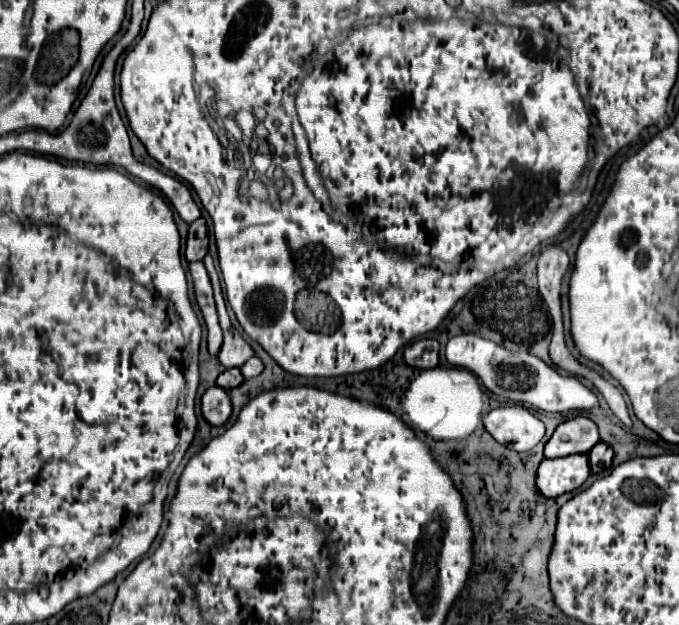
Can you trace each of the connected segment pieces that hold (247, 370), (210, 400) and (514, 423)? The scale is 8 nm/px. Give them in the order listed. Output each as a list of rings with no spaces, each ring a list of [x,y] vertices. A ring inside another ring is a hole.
[[[252,356],[240,370],[242,370],[242,374],[244,374],[244,378],[254,378],[254,376],[258,376],[258,372],[262,372],[262,360],[260,358],[256,358],[256,356]]]
[[[212,386],[204,392],[204,396],[202,396],[202,416],[206,418],[206,422],[210,422],[212,426],[220,426],[228,420],[230,412],[232,412],[232,406],[230,406],[230,398],[228,398],[226,390]]]
[[[520,404],[494,408],[484,416],[484,428],[496,442],[516,452],[528,452],[544,438],[542,420]]]

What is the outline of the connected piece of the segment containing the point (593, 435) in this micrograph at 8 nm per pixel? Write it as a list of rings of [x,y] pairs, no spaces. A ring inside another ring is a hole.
[[[576,416],[562,422],[552,438],[546,442],[546,458],[562,458],[572,454],[588,454],[600,442],[596,424],[586,416]]]

